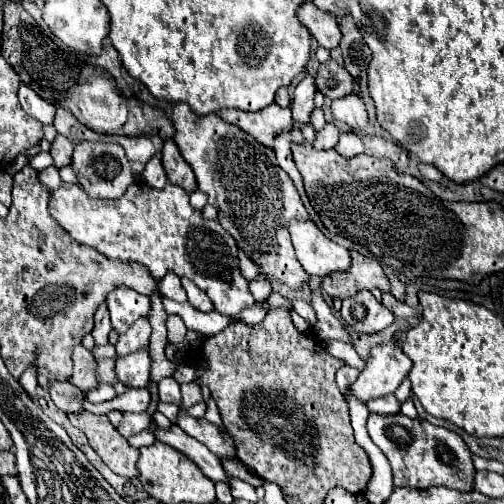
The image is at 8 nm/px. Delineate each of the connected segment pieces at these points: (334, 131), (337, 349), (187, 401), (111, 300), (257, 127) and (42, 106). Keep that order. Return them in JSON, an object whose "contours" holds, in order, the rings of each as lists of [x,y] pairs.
{"contours":[[[[327,122],[327,124],[325,124],[325,128],[323,128],[323,130],[319,130],[319,134],[315,136],[313,146],[315,146],[317,150],[333,148],[333,146],[337,144],[337,140],[339,140],[339,134],[341,134],[341,130],[335,126],[335,122]]],[[[329,340],[324,344],[332,356],[342,359],[346,364],[357,368],[360,372],[365,367],[365,362],[349,344],[339,340]]],[[[187,384],[187,386],[181,386],[181,392],[183,392],[183,400],[181,400],[181,406],[191,406],[191,404],[197,404],[201,402],[201,390],[197,388],[197,384]]],[[[125,286],[113,288],[107,294],[105,304],[111,316],[111,326],[117,330],[117,334],[125,334],[139,318],[151,316],[149,296],[133,292],[131,288],[125,288]]],[[[271,104],[269,108],[263,108],[261,112],[241,112],[241,110],[219,110],[217,112],[225,122],[239,126],[249,136],[259,140],[261,144],[271,148],[273,134],[283,128],[291,128],[291,108],[281,108],[277,104]]],[[[21,84],[19,86],[19,100],[23,110],[37,118],[43,124],[51,124],[53,122],[53,114],[55,114],[55,106],[47,100],[43,100],[41,96],[37,96],[37,92],[29,86],[29,84]]]]}

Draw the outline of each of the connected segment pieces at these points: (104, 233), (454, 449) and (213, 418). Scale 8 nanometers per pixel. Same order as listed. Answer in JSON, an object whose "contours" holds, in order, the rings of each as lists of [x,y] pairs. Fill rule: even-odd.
{"contours":[[[[63,182],[49,196],[49,212],[73,240],[95,248],[107,258],[145,264],[157,280],[169,270],[187,276],[207,292],[219,314],[237,316],[255,304],[247,288],[249,282],[237,266],[235,240],[215,220],[203,220],[201,212],[189,204],[189,194],[175,184],[167,184],[163,190],[133,184],[125,196],[101,200],[85,196],[77,184]]],[[[401,412],[397,414],[369,414],[367,430],[371,440],[383,450],[391,468],[395,486],[405,488],[431,488],[445,486],[457,492],[473,492],[475,466],[471,452],[459,434],[435,426],[421,418],[409,418]]],[[[210,398],[209,401],[207,402],[207,409],[206,409],[206,413],[205,413],[205,418],[212,422],[214,425],[216,425],[218,428],[220,428],[221,430],[225,430],[225,427],[223,425],[223,423],[221,422],[221,417],[218,414],[219,410],[218,407],[216,406],[215,401]]]]}

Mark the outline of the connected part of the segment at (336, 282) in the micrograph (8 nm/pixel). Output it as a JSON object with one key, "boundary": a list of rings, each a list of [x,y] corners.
{"boundary":[[[353,252],[353,264],[345,272],[333,272],[325,276],[321,288],[333,298],[349,298],[355,296],[359,290],[373,290],[379,288],[381,292],[389,292],[389,278],[383,266],[377,260],[365,258],[359,252]]]}

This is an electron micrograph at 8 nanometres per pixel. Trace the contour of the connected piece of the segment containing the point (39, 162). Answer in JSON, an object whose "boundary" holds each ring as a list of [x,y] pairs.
{"boundary":[[[39,152],[39,154],[35,154],[35,156],[31,156],[27,160],[27,166],[31,166],[33,170],[43,170],[43,168],[47,168],[51,164],[53,164],[53,160],[51,160],[49,152]]]}

